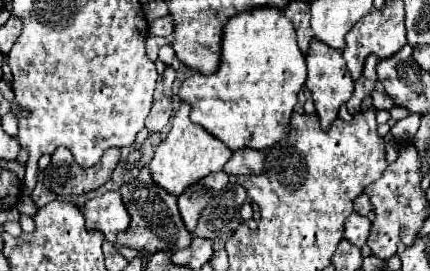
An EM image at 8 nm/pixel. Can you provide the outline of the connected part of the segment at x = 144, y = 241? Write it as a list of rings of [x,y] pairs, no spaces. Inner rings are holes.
[[[147,167],[137,175],[137,179],[133,183],[123,185],[121,195],[123,195],[125,207],[129,209],[129,215],[131,215],[131,227],[129,227],[127,235],[117,235],[117,245],[145,251],[147,255],[153,255],[161,249],[177,251],[177,249],[189,247],[193,237],[187,231],[187,227],[183,225],[181,213],[177,209],[177,199],[169,193],[163,193],[163,189],[157,189],[157,185],[153,185],[153,179],[149,177]]]

